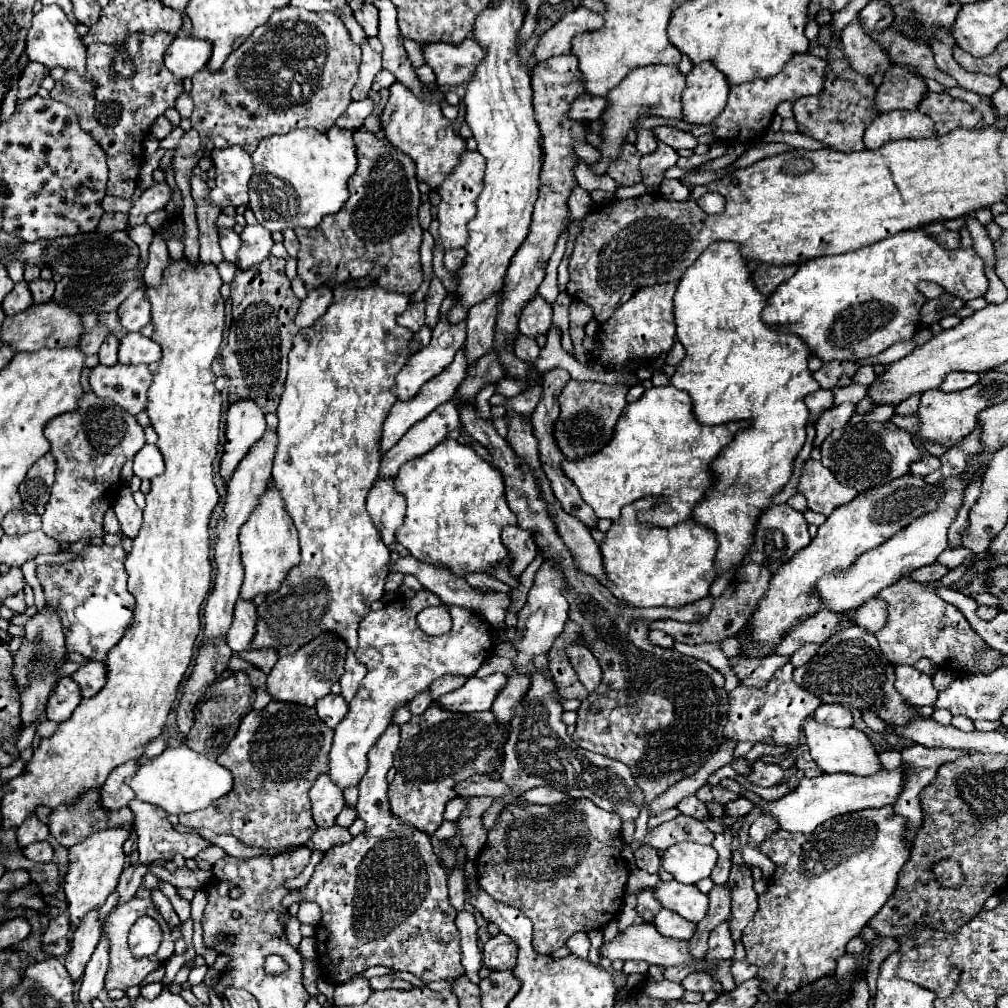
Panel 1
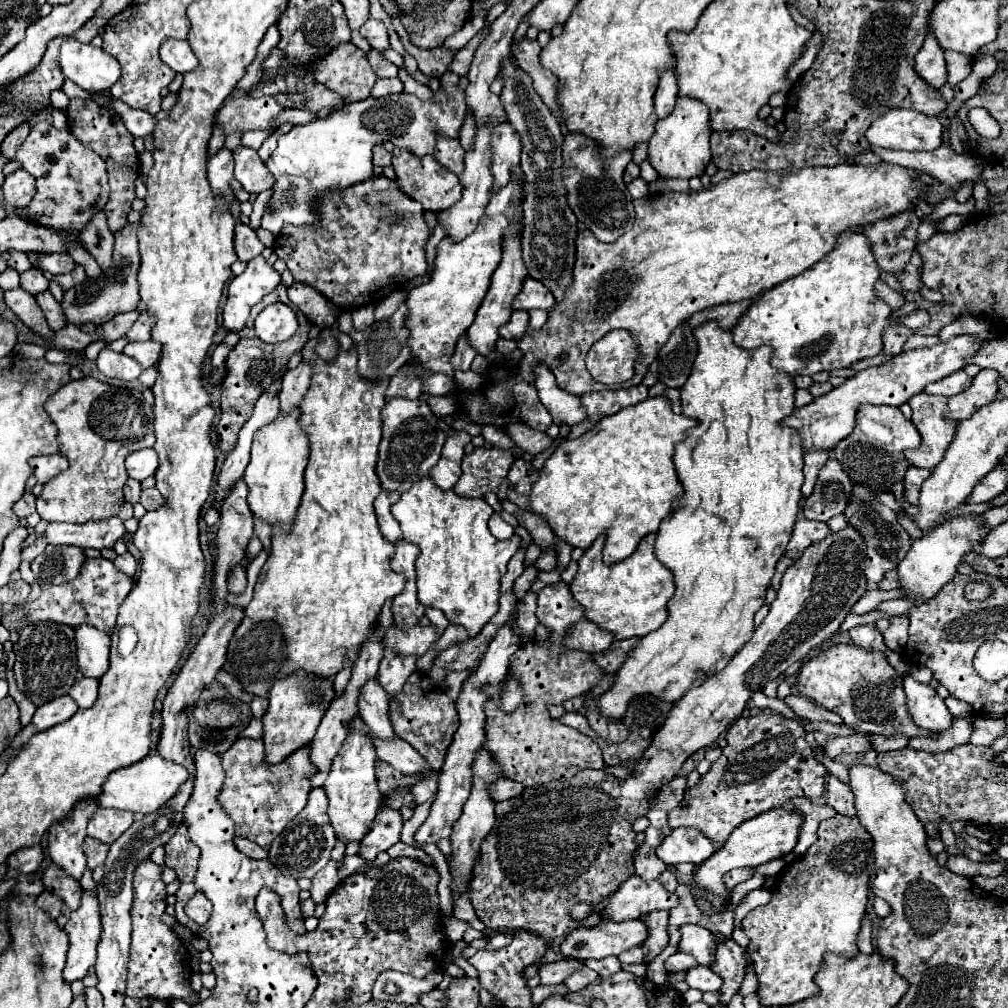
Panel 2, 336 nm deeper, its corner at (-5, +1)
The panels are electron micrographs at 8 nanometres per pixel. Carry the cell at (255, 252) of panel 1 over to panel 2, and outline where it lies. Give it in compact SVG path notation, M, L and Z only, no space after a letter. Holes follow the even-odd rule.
M263 256L249 260L245 272L235 276L229 284L227 304L223 308L223 328L229 332L241 330L249 318L251 306L257 304L265 294L273 292L279 282L281 274L267 264Z

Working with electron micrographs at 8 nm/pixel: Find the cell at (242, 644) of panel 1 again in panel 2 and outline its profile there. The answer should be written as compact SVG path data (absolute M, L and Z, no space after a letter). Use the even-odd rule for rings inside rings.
M235 566L235 570L231 570L231 578L227 580L229 592L233 594L241 594L247 586L247 574L245 574L245 566Z

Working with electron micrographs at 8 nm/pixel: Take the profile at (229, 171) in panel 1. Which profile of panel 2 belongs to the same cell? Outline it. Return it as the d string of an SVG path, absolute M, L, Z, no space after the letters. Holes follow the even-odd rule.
M239 146L233 152L233 158L235 158L235 180L239 180L249 194L261 194L263 190L271 188L271 172L259 158L257 150Z

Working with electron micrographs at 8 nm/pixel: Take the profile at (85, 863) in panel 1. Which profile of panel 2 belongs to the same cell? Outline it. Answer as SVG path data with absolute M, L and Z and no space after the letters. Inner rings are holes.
M83 890L79 908L71 912L65 924L65 934L69 936L69 942L71 942L67 952L67 966L63 972L67 982L83 978L87 970L95 964L101 932L103 928L101 928L97 894Z

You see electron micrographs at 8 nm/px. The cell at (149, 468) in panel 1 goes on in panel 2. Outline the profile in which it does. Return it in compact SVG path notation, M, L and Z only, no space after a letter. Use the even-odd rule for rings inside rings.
M153 448L137 450L137 452L129 454L125 460L125 468L127 468L129 476L139 480L139 482L145 480L147 476L153 476L157 466L159 466L159 458L157 458L157 452Z

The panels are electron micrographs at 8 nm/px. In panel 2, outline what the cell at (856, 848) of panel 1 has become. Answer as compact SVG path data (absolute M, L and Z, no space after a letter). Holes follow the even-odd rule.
M835 814L833 818L829 820L823 820L819 824L819 830L817 830L817 842L803 854L799 856L797 860L793 860L791 864L787 864L777 876L775 876L775 884L771 886L771 900L765 904L765 906L759 906L755 908L753 912L749 912L745 918L743 918L743 932L747 934L747 938L751 940L749 946L747 946L747 954L751 956L753 960L753 968L755 968L755 974L757 974L757 980L759 980L759 994L761 994L761 1004L763 1006L785 1006L785 1004L795 1004L795 1002L801 1002L809 996L817 996L817 986L813 982L815 974L821 970L823 966L823 960L825 960L825 954L827 952L833 952L833 954L839 954L839 956L845 956L845 958L853 958L855 954L859 954L857 950L857 934L861 930L861 920L865 916L865 910L867 910L867 900L869 900L869 878L871 878L871 872L875 870L875 852L873 852L873 846L871 846L871 834L867 834L867 830L861 826L859 818L857 816L841 816L841 814Z

